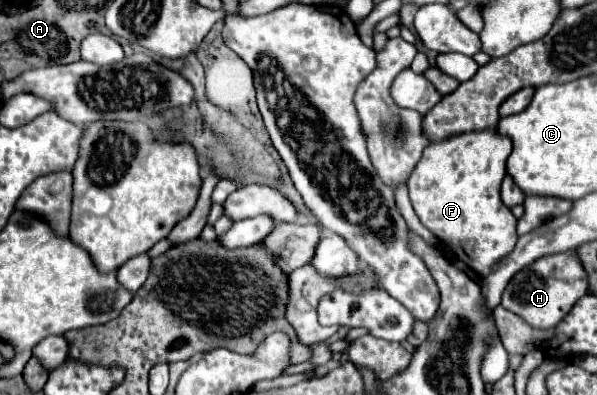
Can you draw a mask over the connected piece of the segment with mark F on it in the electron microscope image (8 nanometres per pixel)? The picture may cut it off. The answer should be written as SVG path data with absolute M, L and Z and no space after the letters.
M496 129L460 133L460 135L428 145L422 153L418 167L408 179L410 201L420 223L428 231L432 231L436 239L448 243L458 261L466 263L472 271L476 271L482 277L490 273L496 261L500 261L514 249L516 239L518 239L516 217L510 213L508 207L502 205L502 199L500 199L500 185L506 175L506 159L510 151L512 151L510 137L500 135Z

